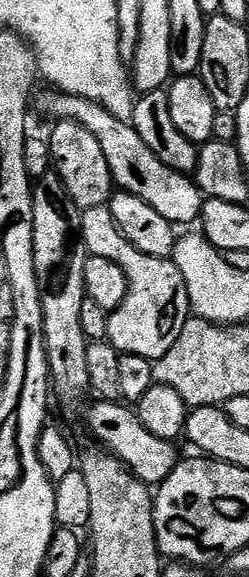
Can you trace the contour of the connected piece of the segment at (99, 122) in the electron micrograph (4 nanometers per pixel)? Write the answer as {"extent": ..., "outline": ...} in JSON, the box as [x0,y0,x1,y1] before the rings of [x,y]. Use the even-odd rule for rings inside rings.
{"extent":[47,92,205,227],"outline":[[[55,92],[52,95],[47,102],[47,110],[52,114],[52,119],[76,122],[89,132],[93,132],[93,136],[97,136],[97,141],[105,152],[105,160],[109,160],[112,183],[119,190],[129,192],[133,196],[141,196],[141,200],[157,208],[157,212],[161,212],[165,220],[180,227],[187,226],[190,222],[194,223],[198,219],[199,211],[203,209],[205,195],[188,175],[178,174],[173,168],[161,164],[161,160],[157,160],[157,156],[149,152],[149,144],[145,144],[145,140],[137,136],[135,127],[130,122],[122,122],[93,100],[85,100],[62,92]]]}

